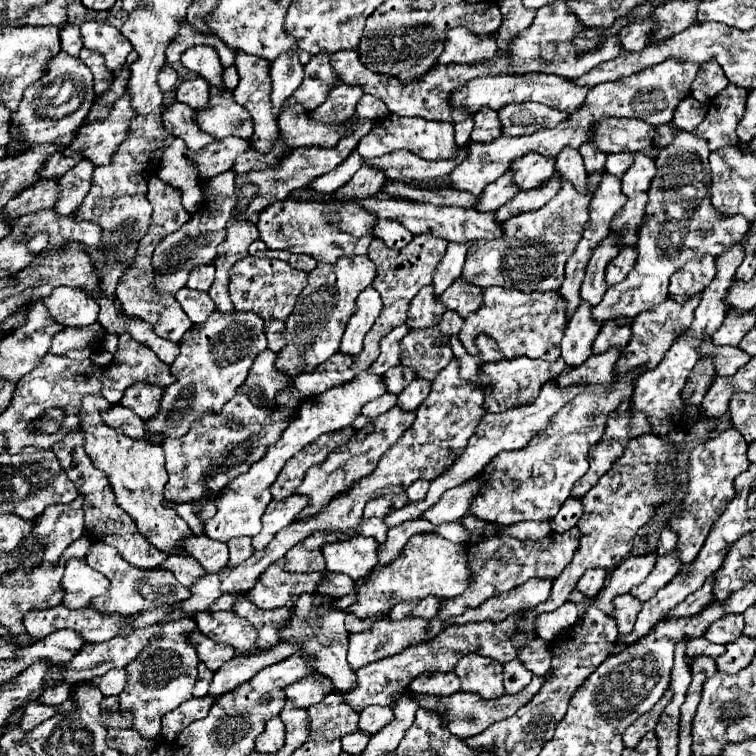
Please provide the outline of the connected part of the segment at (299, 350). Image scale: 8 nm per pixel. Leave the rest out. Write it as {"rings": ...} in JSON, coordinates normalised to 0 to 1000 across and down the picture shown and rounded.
{"rings":[[[485,339],[448,341],[443,349],[419,349],[419,354],[409,360],[409,376],[401,381],[398,392],[393,392],[393,402],[377,426],[377,458],[366,468],[366,487],[377,489],[380,497],[388,500],[398,492],[414,492],[419,481],[427,481],[448,466],[456,431],[472,410],[472,392],[480,381],[493,376],[496,365],[496,349]]]}

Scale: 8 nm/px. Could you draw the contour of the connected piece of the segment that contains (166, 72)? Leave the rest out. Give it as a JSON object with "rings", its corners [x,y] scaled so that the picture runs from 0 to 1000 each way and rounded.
{"rings":[[[218,87],[213,95],[210,95],[210,114],[216,122],[226,122],[234,111],[234,95],[226,90],[226,87]]]}

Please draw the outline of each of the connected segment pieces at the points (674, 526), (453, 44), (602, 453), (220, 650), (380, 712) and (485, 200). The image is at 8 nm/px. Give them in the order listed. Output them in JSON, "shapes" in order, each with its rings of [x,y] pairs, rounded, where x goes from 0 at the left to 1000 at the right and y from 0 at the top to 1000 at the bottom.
{"shapes":[[[[972,566],[954,569],[946,579],[938,579],[933,585],[925,585],[919,595],[911,603],[911,643],[909,656],[901,672],[901,680],[896,685],[888,685],[885,696],[890,704],[896,704],[896,735],[901,741],[898,757],[906,757],[911,746],[922,738],[922,730],[927,728],[927,720],[933,720],[933,712],[938,709],[940,696],[946,693],[948,683],[959,677],[959,667],[970,661],[972,646],[970,635],[991,619],[988,608],[988,585]]],[[[599,37],[591,42],[589,66],[581,74],[581,85],[628,85],[652,79],[657,56],[652,48],[631,48],[618,37]]],[[[832,529],[819,534],[800,558],[800,571],[790,585],[790,593],[779,598],[779,624],[758,643],[755,659],[771,659],[776,648],[782,648],[790,635],[806,624],[813,608],[827,598],[827,587],[843,577],[858,574],[858,556],[848,550],[848,545],[832,545]]],[[[261,831],[255,836],[250,836],[250,847],[255,847],[255,857],[261,857],[263,873],[271,876],[274,884],[282,889],[290,886],[298,876],[303,876],[311,868],[311,860],[306,854],[282,849],[269,836],[261,836]]],[[[485,934],[475,942],[475,966],[493,974],[493,968],[501,968],[515,952],[520,952],[520,939],[515,934]]],[[[668,228],[660,238],[647,243],[642,254],[636,254],[628,275],[634,280],[655,280],[660,272],[665,272],[671,265],[676,265],[684,257],[684,246],[679,243],[679,228]]]]}

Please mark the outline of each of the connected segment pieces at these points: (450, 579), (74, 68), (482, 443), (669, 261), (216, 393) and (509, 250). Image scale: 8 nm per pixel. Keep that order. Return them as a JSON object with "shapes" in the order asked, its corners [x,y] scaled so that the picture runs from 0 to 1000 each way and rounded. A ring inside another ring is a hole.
{"shapes":[[[[557,704],[536,720],[530,733],[517,746],[499,749],[485,762],[470,799],[464,799],[459,810],[478,820],[491,815],[512,815],[528,796],[560,794],[565,788],[602,791],[620,775],[623,765],[618,754],[618,725],[612,720],[599,720],[575,704]]],[[[78,69],[65,82],[60,101],[33,119],[25,146],[15,153],[15,161],[25,169],[25,175],[30,180],[30,193],[46,193],[46,190],[60,190],[60,188],[89,193],[97,188],[99,169],[107,167],[107,161],[118,151],[118,143],[123,140],[123,135],[126,135],[126,122],[123,122],[123,101],[120,101],[118,90],[104,77]],[[94,127],[99,135],[97,148],[89,153],[81,153],[81,156],[67,156],[70,143],[89,138]]],[[[724,505],[716,513],[716,521],[710,524],[710,529],[700,537],[687,537],[687,540],[676,540],[671,545],[663,548],[642,548],[631,563],[631,571],[623,577],[615,598],[610,601],[610,606],[604,606],[604,614],[599,614],[599,619],[594,619],[594,624],[586,624],[583,630],[578,630],[578,635],[570,635],[570,646],[565,651],[565,659],[557,664],[541,664],[536,672],[517,677],[509,685],[509,693],[515,698],[525,696],[528,690],[536,688],[546,688],[552,683],[557,683],[562,675],[567,675],[573,667],[578,667],[581,656],[586,651],[591,651],[594,646],[602,646],[604,640],[612,640],[615,635],[623,635],[626,630],[631,630],[631,624],[636,624],[642,619],[642,614],[647,614],[647,608],[652,608],[652,603],[657,603],[665,595],[689,595],[697,590],[697,585],[716,569],[721,569],[729,558],[729,553],[750,534],[755,532],[771,513],[769,511],[750,511],[750,513],[739,513],[734,505]]],[[[896,175],[890,190],[874,198],[866,217],[869,217],[869,233],[864,235],[864,243],[858,251],[853,294],[845,302],[845,320],[843,320],[845,339],[843,339],[840,354],[832,360],[827,373],[808,378],[803,384],[803,389],[798,392],[795,402],[784,407],[784,423],[795,426],[795,429],[800,429],[800,423],[816,423],[816,429],[829,429],[829,426],[837,426],[848,413],[864,410],[869,402],[882,397],[885,368],[896,357],[901,357],[909,344],[927,341],[933,336],[946,339],[946,344],[948,344],[954,339],[954,333],[959,333],[970,323],[980,320],[980,315],[991,304],[991,294],[985,288],[983,291],[978,286],[959,288],[959,286],[948,283],[948,278],[940,272],[940,265],[938,265],[938,238],[940,238],[938,196],[935,196],[933,185],[925,185],[917,175]]],[[[284,410],[274,426],[250,434],[237,458],[239,468],[226,484],[231,508],[216,516],[213,545],[208,545],[202,556],[192,558],[197,571],[213,571],[213,582],[197,582],[200,587],[213,587],[221,577],[239,579],[245,571],[250,571],[255,558],[266,556],[271,545],[292,545],[292,540],[324,505],[337,471],[353,460],[353,450],[348,439],[348,423],[335,413],[308,413],[298,418]],[[237,529],[250,529],[250,540],[231,542]]],[[[790,228],[790,233],[779,230],[779,254],[763,254],[758,243],[745,238],[742,254],[737,254],[726,270],[665,294],[663,302],[668,302],[668,312],[626,320],[618,333],[610,368],[636,381],[663,378],[689,386],[739,384],[750,341],[758,336],[771,310],[771,299],[779,288],[779,265],[784,262],[790,243],[795,243],[798,230],[800,228]]]]}

